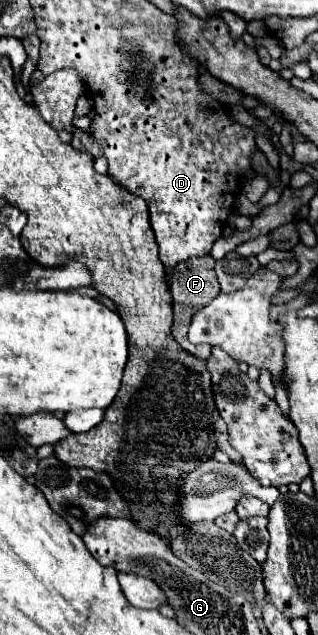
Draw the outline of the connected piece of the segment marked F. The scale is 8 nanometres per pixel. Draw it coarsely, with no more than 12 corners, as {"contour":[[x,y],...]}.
{"contour":[[212,257],[178,263],[172,271],[178,345],[198,359],[212,347],[186,337],[192,315],[206,307],[220,285]]}

